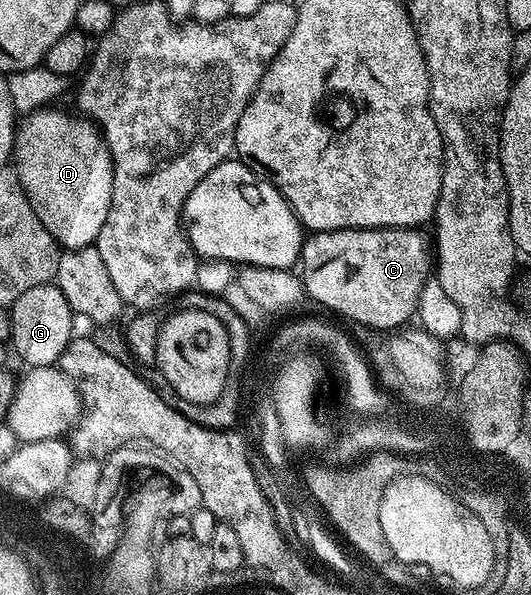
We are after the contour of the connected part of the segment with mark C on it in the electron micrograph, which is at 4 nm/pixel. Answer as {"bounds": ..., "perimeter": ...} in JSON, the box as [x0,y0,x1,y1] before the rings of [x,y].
{"bounds":[300,228,428,331],"perimeter":[[[417,228],[413,229],[333,229],[327,233],[311,232],[302,242],[302,256],[300,258],[300,276],[305,296],[310,297],[318,305],[355,321],[358,325],[367,325],[370,329],[382,329],[380,331],[394,331],[407,324],[409,317],[415,316],[418,308],[418,299],[422,284],[426,281],[428,270],[426,270],[426,241],[421,237]]]}

